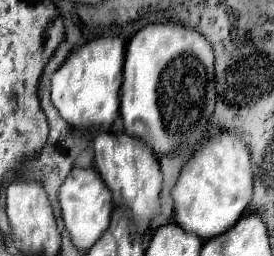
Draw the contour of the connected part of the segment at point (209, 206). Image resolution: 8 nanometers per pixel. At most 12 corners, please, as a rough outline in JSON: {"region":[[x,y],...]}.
{"region":[[243,134],[211,136],[181,168],[175,222],[203,240],[253,194]]}

